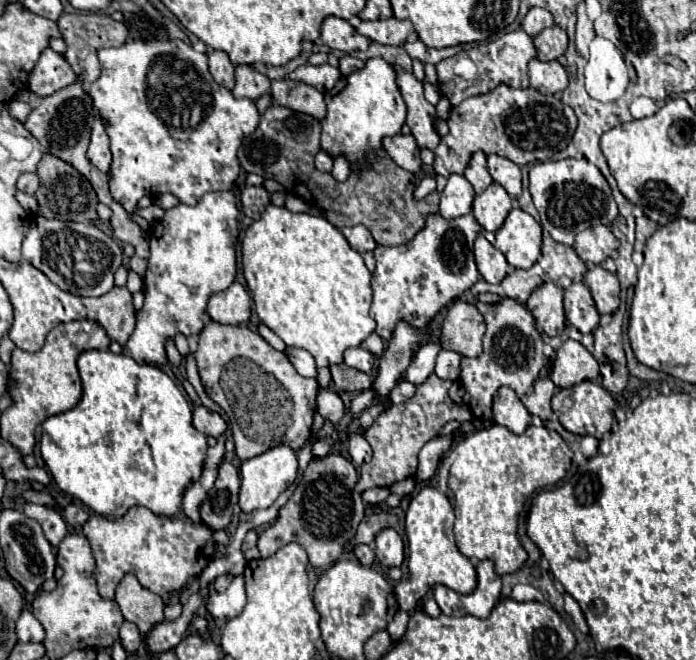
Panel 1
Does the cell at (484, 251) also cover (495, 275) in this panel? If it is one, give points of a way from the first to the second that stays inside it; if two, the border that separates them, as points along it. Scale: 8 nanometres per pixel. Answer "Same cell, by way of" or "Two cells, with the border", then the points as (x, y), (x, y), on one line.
Same cell, by way of (486, 263)

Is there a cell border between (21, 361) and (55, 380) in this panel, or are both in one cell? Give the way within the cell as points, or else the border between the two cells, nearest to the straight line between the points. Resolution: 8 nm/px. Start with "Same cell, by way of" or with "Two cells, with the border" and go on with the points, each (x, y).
Same cell, by way of (46, 371)

